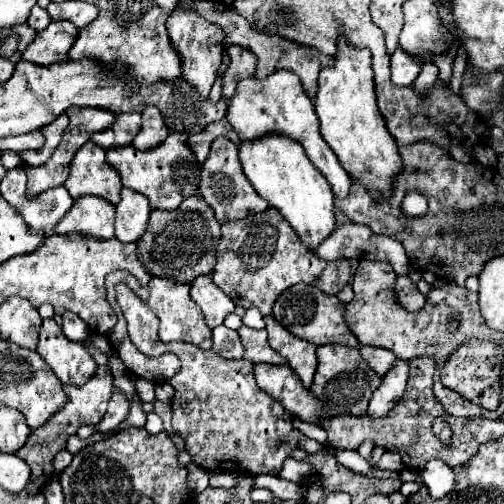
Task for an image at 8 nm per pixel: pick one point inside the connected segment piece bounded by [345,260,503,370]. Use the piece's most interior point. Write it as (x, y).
(376, 318)

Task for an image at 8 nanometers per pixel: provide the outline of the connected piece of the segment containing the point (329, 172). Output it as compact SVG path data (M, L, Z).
M277 70L277 72L269 74L263 80L257 80L257 78L241 80L237 84L237 90L235 90L233 98L229 100L225 118L235 128L235 132L239 134L241 140L255 140L255 138L261 138L261 136L265 136L269 132L285 134L285 136L297 140L299 144L303 144L309 160L327 178L327 182L331 184L335 196L337 198L345 198L347 196L347 192L351 188L351 178L345 172L345 168L339 164L339 160L333 154L333 150L323 140L313 100L305 94L299 78L293 72Z

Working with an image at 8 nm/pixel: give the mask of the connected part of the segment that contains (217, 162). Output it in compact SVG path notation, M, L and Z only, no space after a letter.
M221 136L211 144L211 152L209 158L203 164L203 172L201 172L201 182L199 182L199 192L205 198L205 202L213 208L217 220L229 222L229 220L241 220L247 218L249 214L255 212L265 212L269 208L267 200L261 200L261 196L253 190L253 186L249 184L247 176L241 172L241 162L237 156L237 146Z

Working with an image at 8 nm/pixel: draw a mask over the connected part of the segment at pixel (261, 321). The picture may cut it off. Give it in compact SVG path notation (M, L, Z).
M249 308L245 312L245 316L243 316L243 322L247 326L251 326L251 328L265 328L265 318L263 318L263 314L257 308Z

